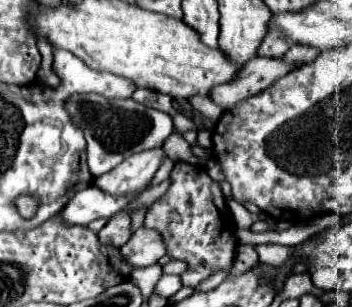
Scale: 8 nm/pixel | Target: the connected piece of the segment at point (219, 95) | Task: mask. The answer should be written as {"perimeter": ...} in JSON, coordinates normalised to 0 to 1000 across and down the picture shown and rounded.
{"perimeter":[[[724,186],[685,231],[673,231],[651,270],[611,277],[594,303],[594,316],[634,362],[651,362],[679,329],[741,303],[776,264],[787,264],[798,244],[810,244],[821,231],[827,231],[827,218],[804,192]]]}

